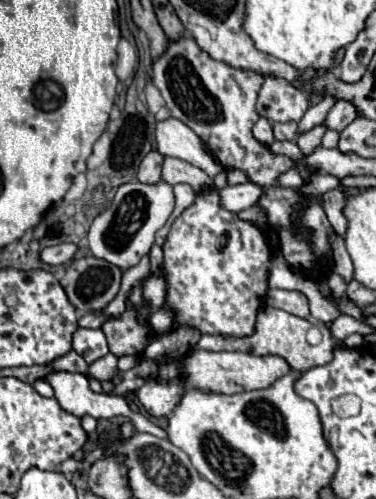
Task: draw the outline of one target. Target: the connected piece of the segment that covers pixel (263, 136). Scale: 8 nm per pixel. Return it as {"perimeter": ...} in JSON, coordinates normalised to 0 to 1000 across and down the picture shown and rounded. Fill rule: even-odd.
{"perimeter":[[[694,232],[689,244],[678,248],[673,269],[678,269],[678,277],[684,277],[694,289],[705,289],[705,293],[721,293],[721,289],[731,285],[731,277],[726,277],[726,261],[721,261],[721,244],[705,240],[699,232]]]}

